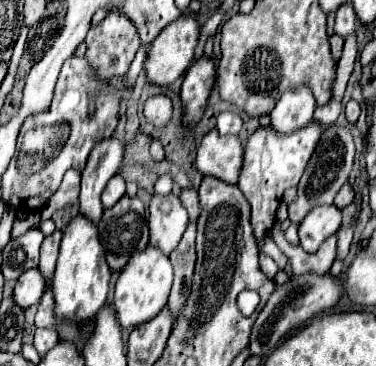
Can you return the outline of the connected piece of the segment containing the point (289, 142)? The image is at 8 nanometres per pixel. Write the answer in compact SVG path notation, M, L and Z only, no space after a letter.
M310 120L304 128L280 136L272 126L260 126L246 142L244 146L244 164L240 170L238 178L238 188L242 190L244 198L248 200L252 208L252 230L256 240L264 240L264 236L270 232L274 220L276 220L276 210L282 200L282 194L290 186L298 186L302 172L312 156L312 152L318 146L318 140L326 128L318 124L316 120Z

